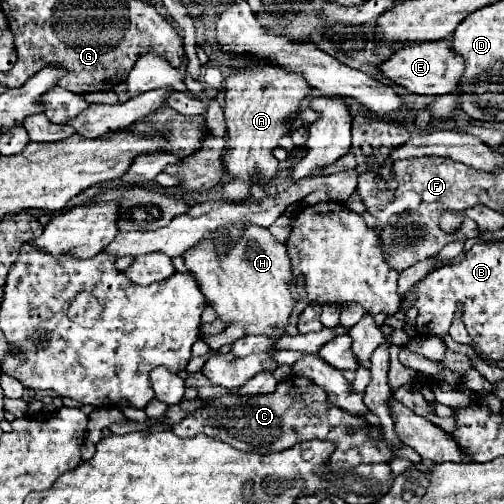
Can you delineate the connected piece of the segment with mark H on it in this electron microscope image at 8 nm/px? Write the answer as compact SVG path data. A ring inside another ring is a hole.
M246 226L242 238L238 238L226 254L218 256L214 240L204 238L198 246L186 250L182 258L208 304L218 312L218 318L230 324L222 334L202 337L210 350L218 350L220 346L232 344L236 338L248 334L266 334L274 338L284 334L288 316L296 304L290 294L290 286L286 284L292 276L290 258L286 254L286 246L280 244L266 228Z

